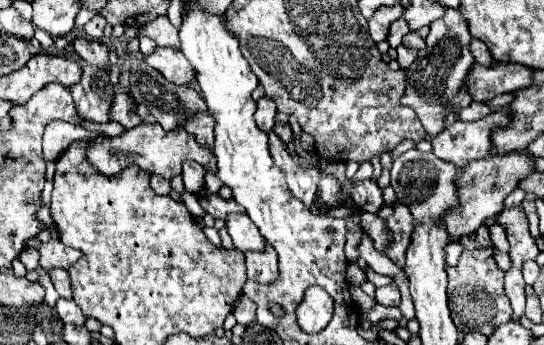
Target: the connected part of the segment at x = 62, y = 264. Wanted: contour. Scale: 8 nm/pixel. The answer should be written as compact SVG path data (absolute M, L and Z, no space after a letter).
M52 238L50 242L40 246L40 266L44 270L52 270L52 268L68 268L74 262L78 262L78 258L82 258L82 252L76 248L68 248L60 242L60 238Z

